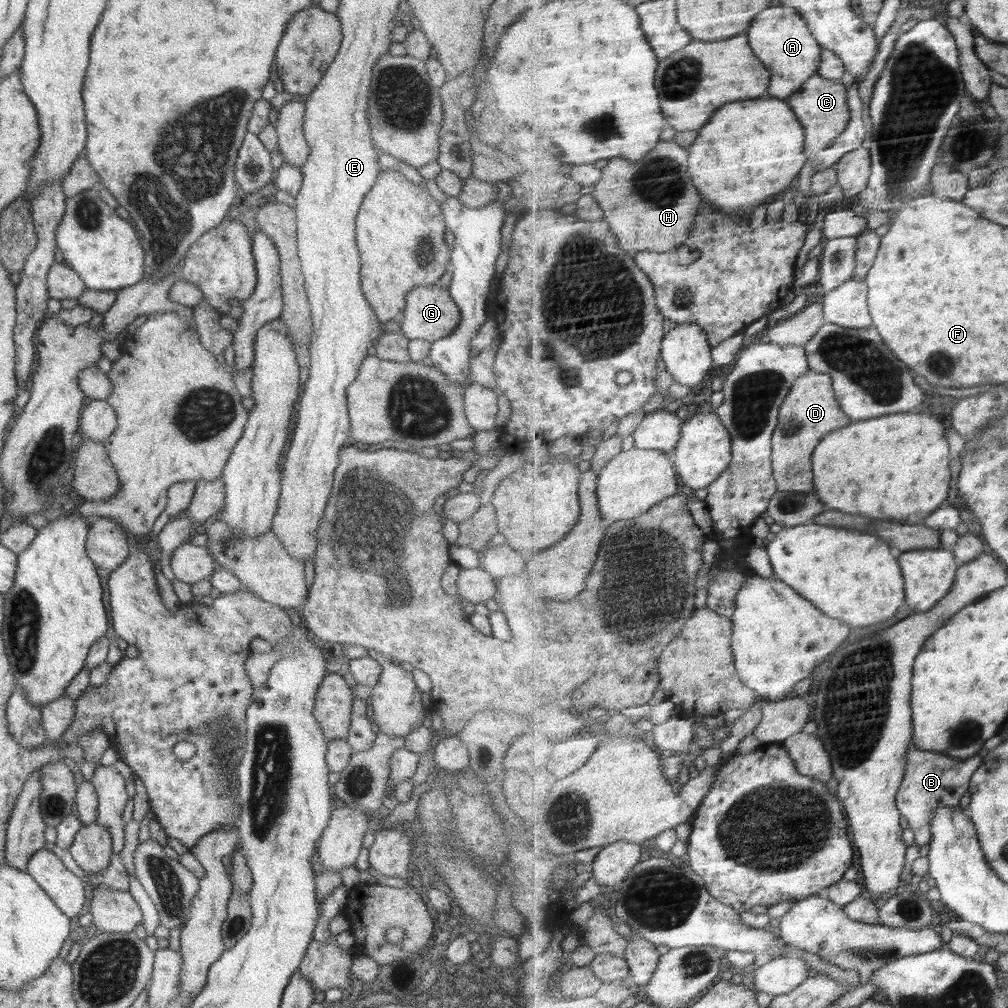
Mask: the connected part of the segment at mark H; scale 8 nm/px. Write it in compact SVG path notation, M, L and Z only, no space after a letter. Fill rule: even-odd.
M671 140L658 143L641 160L610 160L610 164L606 165L603 179L595 186L594 196L604 209L605 218L619 237L619 242L622 242L624 250L635 255L644 251L672 252L690 238L692 222L702 206L702 196L692 182L692 174L688 172L688 156L688 148L682 148L675 140Z

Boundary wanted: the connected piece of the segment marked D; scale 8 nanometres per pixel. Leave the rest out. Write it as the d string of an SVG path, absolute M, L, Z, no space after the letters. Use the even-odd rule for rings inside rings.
M811 370L800 379L781 409L779 427L773 437L773 464L779 491L814 492L815 465L812 462L816 446L834 430L850 426L854 420L844 412L836 396L835 380L830 374Z

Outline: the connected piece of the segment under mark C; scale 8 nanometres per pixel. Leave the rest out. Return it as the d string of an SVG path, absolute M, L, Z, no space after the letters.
M816 75L808 83L804 84L802 90L788 99L798 114L800 122L806 128L807 139L805 152L809 159L816 157L816 154L831 148L836 139L846 131L848 124L852 122L852 110L850 108L849 89L840 81L832 81L824 76Z

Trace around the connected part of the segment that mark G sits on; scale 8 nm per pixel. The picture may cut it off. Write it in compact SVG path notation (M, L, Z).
M423 285L415 287L408 292L405 298L405 309L403 310L404 319L400 324L401 332L409 340L420 339L434 342L446 338L456 330L460 324L460 309L452 300L447 288L439 285Z

